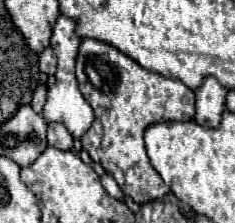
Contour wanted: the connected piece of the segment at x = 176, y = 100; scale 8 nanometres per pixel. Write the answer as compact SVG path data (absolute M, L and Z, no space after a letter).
M84 38L78 48L76 78L82 96L96 112L94 124L80 138L84 150L88 150L94 162L108 170L122 192L134 202L146 204L164 198L170 188L162 182L162 176L152 168L146 156L144 130L156 122L194 120L194 90L180 80L164 78L162 74L142 68L118 48L94 38Z

